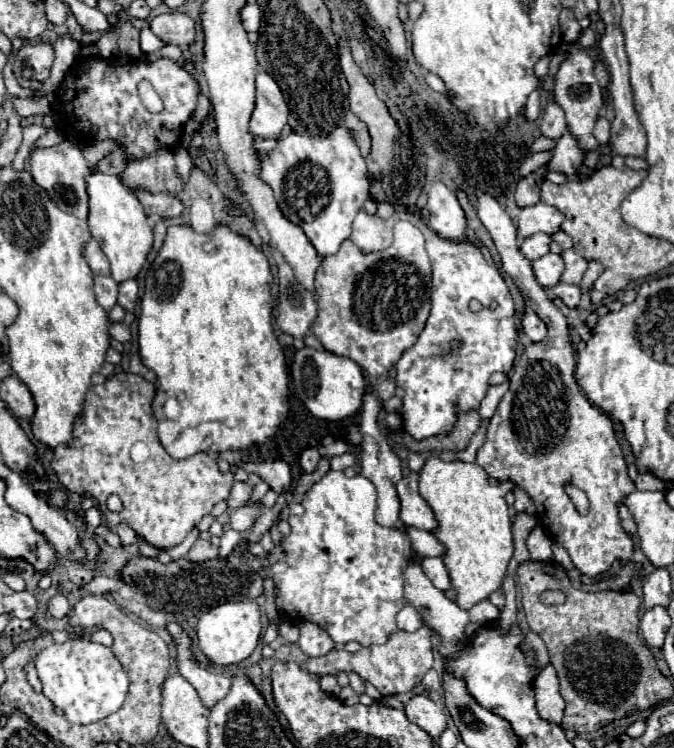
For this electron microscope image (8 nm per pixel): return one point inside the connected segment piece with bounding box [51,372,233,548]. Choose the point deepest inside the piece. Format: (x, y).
(116, 451)

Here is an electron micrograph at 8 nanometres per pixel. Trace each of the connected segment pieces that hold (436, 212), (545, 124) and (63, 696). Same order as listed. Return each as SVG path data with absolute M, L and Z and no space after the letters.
M431 182L427 184L427 210L429 210L429 222L427 226L431 230L435 230L441 238L447 238L447 240L455 240L455 242L461 242L465 240L465 228L467 228L467 222L465 222L465 214L457 202L457 196L455 192L451 192L443 182Z
M549 100L543 120L541 120L541 136L557 140L567 132L567 122L565 122L565 112L555 104L555 100Z
M83 630L79 638L69 638L63 644L51 644L35 658L35 668L43 684L43 694L53 706L63 708L65 718L73 724L93 724L117 712L127 696L127 672L113 656L111 648L91 640L91 632Z

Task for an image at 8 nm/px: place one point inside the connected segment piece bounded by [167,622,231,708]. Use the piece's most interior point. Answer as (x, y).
(211, 687)

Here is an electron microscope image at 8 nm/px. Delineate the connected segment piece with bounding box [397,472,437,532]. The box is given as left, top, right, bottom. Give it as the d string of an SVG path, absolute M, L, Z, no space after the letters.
M411 472L409 476L397 482L397 494L401 500L399 518L405 526L415 526L415 528L431 532L437 526L437 520L431 508L427 506L427 502L421 498L417 490L417 482L419 482L419 474L415 472Z

